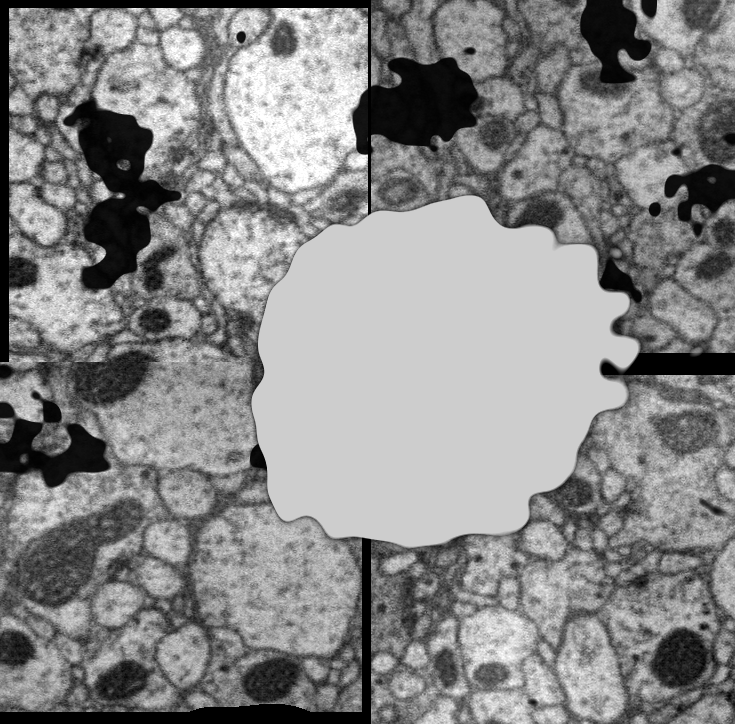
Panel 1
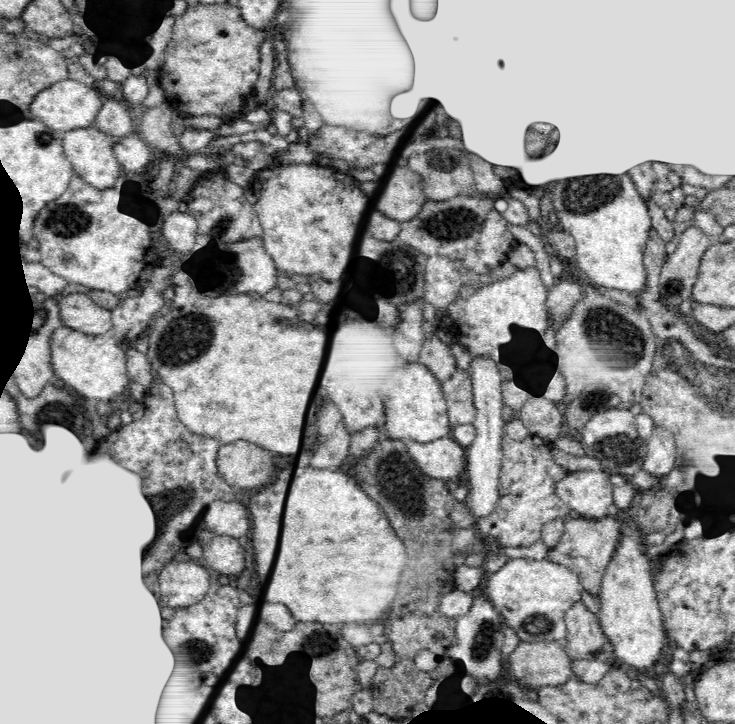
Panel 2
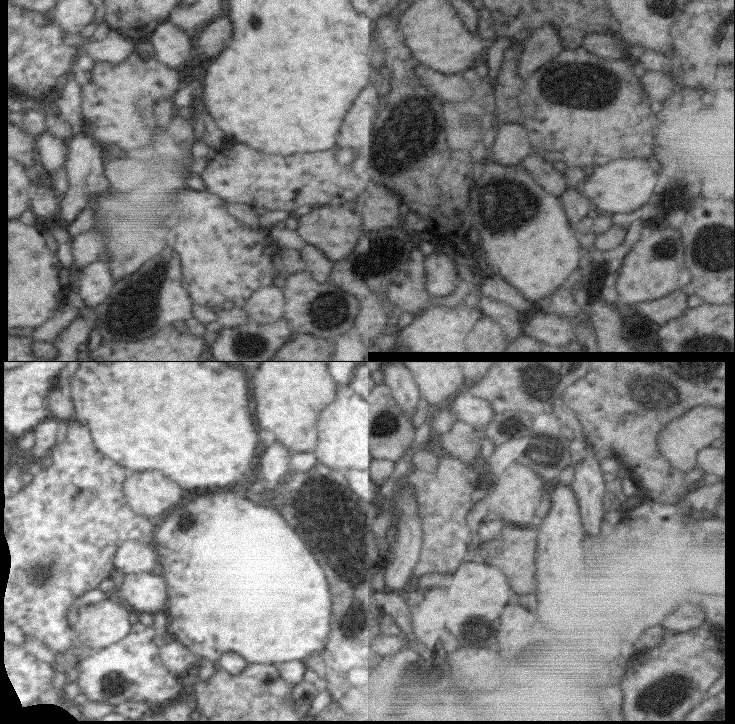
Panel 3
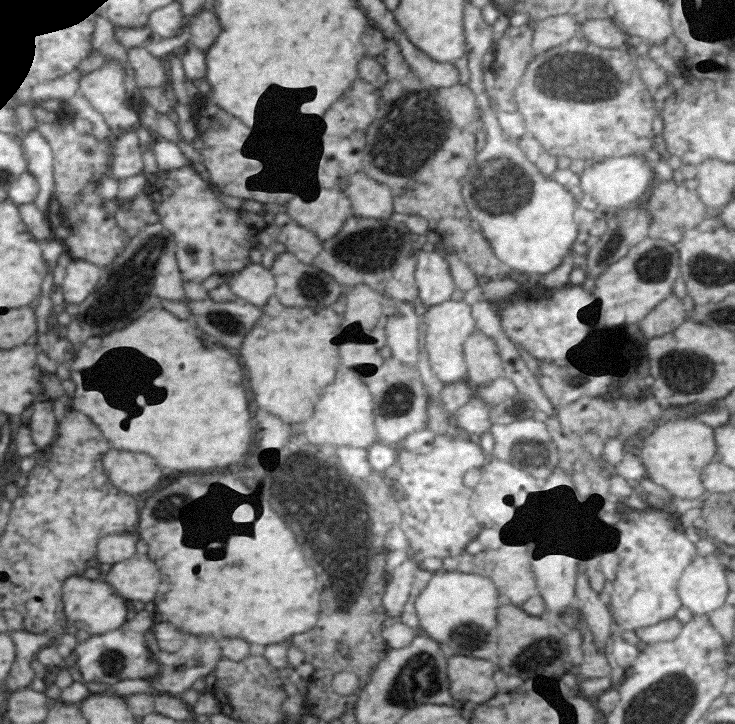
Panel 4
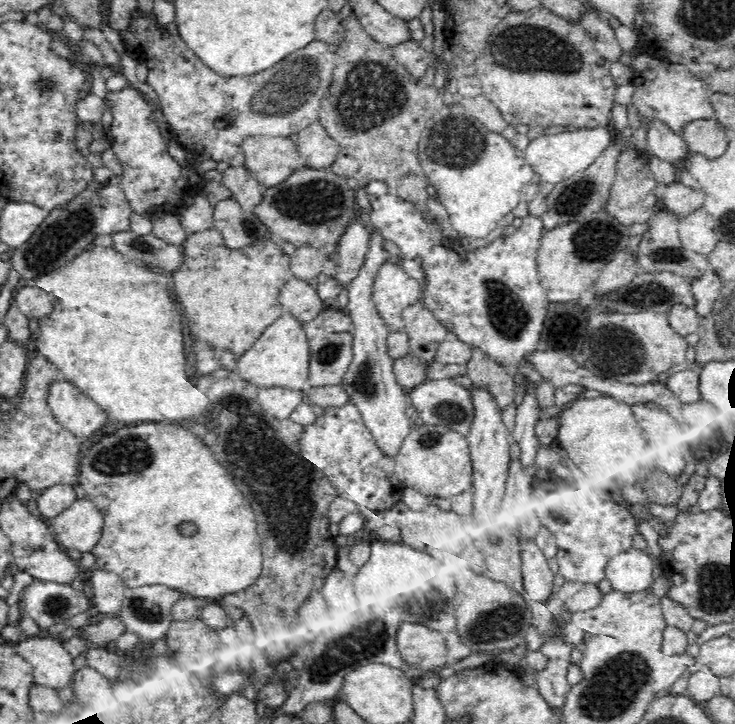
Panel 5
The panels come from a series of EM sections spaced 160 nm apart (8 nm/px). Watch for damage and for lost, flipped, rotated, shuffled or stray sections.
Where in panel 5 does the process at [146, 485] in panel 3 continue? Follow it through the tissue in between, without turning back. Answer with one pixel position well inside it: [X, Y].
[75, 411]

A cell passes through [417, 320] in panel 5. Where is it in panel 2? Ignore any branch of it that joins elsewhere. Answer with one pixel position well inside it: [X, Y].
[561, 300]

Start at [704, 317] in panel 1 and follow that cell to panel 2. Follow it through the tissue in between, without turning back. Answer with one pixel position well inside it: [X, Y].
[722, 279]

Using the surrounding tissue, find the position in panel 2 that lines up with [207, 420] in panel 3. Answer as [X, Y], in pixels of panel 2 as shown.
[284, 380]

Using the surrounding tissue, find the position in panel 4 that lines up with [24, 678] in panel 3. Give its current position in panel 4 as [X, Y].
[26, 668]

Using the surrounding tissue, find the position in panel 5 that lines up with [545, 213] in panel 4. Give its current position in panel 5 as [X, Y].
[502, 186]

